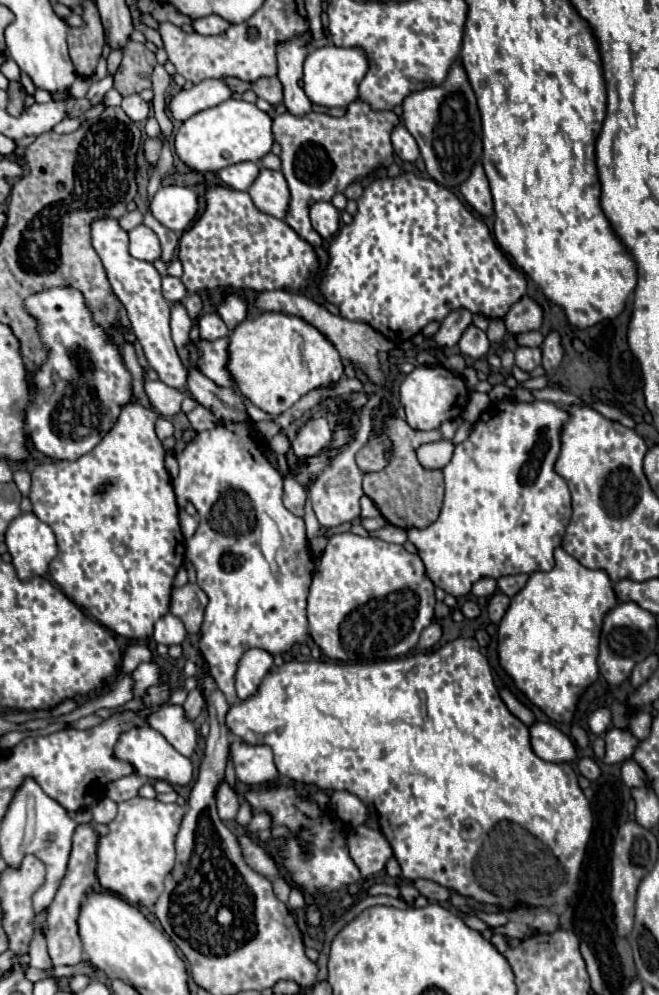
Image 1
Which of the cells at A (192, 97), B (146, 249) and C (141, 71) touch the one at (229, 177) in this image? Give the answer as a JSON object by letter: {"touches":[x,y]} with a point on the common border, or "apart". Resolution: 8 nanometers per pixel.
{"A":"apart","B":"apart","C":"apart"}

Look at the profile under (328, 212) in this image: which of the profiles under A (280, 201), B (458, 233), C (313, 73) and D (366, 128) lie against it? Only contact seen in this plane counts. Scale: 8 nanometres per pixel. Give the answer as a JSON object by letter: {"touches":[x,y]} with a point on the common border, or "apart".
{"A":"apart","B":{"touches":[335,233]},"C":"apart","D":{"touches":[310,220]}}

